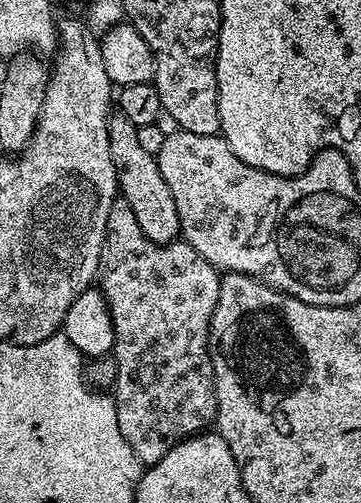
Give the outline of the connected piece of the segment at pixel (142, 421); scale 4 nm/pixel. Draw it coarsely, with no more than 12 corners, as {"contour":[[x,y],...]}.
{"contour":[[112,204],[98,289],[144,467],[216,420],[220,277]]}

